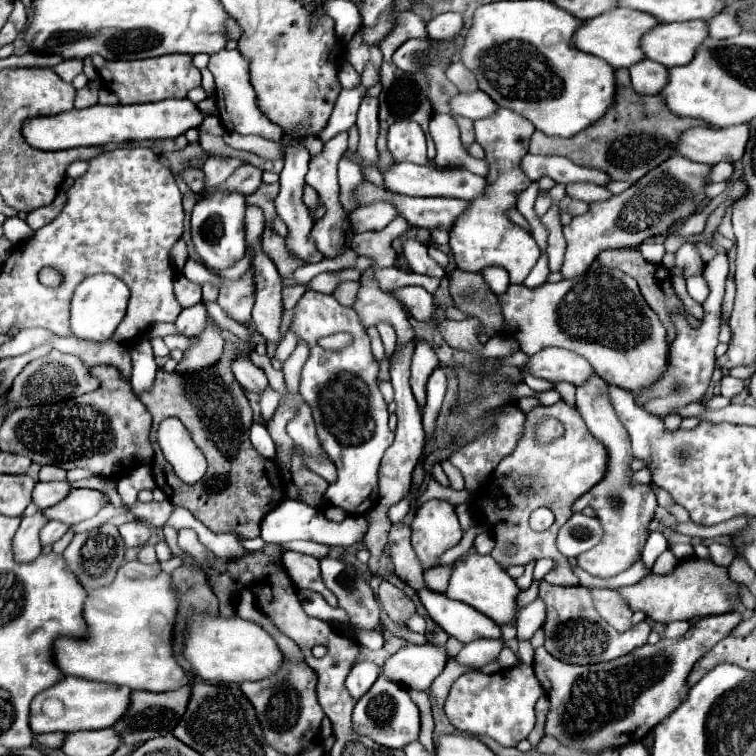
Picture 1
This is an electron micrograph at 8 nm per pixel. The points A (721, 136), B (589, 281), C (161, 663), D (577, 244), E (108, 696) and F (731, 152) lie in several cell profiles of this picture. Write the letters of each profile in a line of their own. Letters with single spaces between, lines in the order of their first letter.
A F
B
C
D
E

